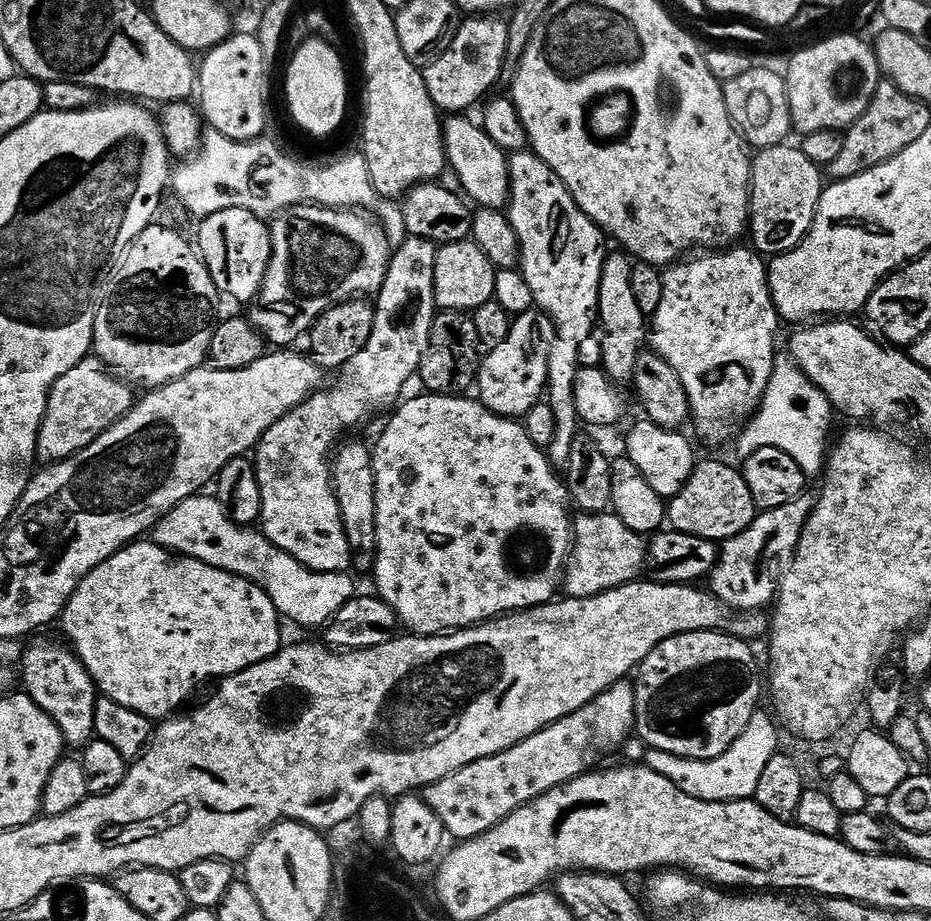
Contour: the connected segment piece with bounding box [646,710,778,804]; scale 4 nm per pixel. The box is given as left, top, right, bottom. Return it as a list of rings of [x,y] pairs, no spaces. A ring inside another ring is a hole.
[[[758,710],[750,718],[743,734],[732,743],[730,750],[726,750],[726,754],[713,760],[687,760],[653,748],[647,753],[646,767],[670,778],[674,786],[699,800],[722,804],[730,800],[753,799],[758,790],[758,782],[762,778],[762,770],[766,770],[766,762],[770,762],[770,758],[778,755],[776,746],[778,724],[775,719],[773,720],[764,713],[764,710]]]

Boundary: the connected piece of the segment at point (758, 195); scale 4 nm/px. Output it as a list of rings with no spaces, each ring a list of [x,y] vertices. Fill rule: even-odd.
[[[783,143],[761,148],[752,161],[751,243],[755,251],[768,258],[794,250],[808,236],[820,205],[820,194],[826,187],[825,181],[820,181],[821,165],[810,162],[799,146],[788,147]]]

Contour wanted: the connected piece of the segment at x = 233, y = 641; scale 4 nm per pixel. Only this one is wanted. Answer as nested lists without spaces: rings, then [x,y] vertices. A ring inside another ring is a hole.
[[[151,542],[125,544],[109,560],[97,566],[77,586],[76,593],[68,599],[68,604],[62,613],[63,624],[65,632],[63,635],[66,637],[67,643],[71,645],[76,655],[79,656],[81,662],[86,666],[88,673],[92,675],[97,689],[103,695],[114,698],[114,702],[118,702],[122,706],[126,706],[130,710],[148,717],[153,722],[163,721],[165,718],[179,713],[183,709],[180,707],[191,698],[192,691],[199,684],[206,683],[211,676],[216,676],[215,678],[232,676],[236,672],[246,670],[250,666],[270,658],[275,652],[279,652],[282,647],[282,641],[280,641],[280,624],[282,625],[280,611],[277,610],[271,598],[257,584],[241,576],[230,574],[224,568],[215,568],[206,562],[195,560],[193,556],[181,556],[177,553],[169,552],[167,548]]]

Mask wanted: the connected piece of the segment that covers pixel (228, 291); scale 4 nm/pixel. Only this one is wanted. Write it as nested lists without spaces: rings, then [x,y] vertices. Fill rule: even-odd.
[[[246,209],[220,210],[203,217],[199,224],[198,251],[210,270],[210,278],[214,278],[216,288],[225,297],[229,296],[243,306],[251,305],[270,266],[272,233],[269,225]]]

